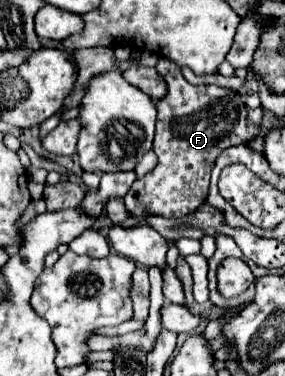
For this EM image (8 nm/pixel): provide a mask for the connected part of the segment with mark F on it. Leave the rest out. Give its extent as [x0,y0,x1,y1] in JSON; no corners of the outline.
[124,57,258,219]

